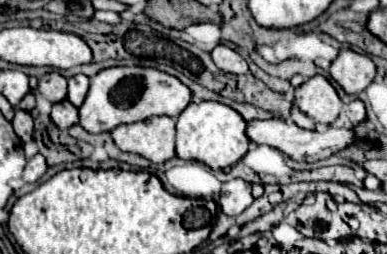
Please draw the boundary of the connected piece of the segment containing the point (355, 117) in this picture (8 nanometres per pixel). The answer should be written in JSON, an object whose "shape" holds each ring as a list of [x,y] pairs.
{"shape":[[[360,99],[352,101],[346,105],[346,117],[350,119],[352,125],[360,125],[366,119],[366,111],[364,111],[364,103]]]}

